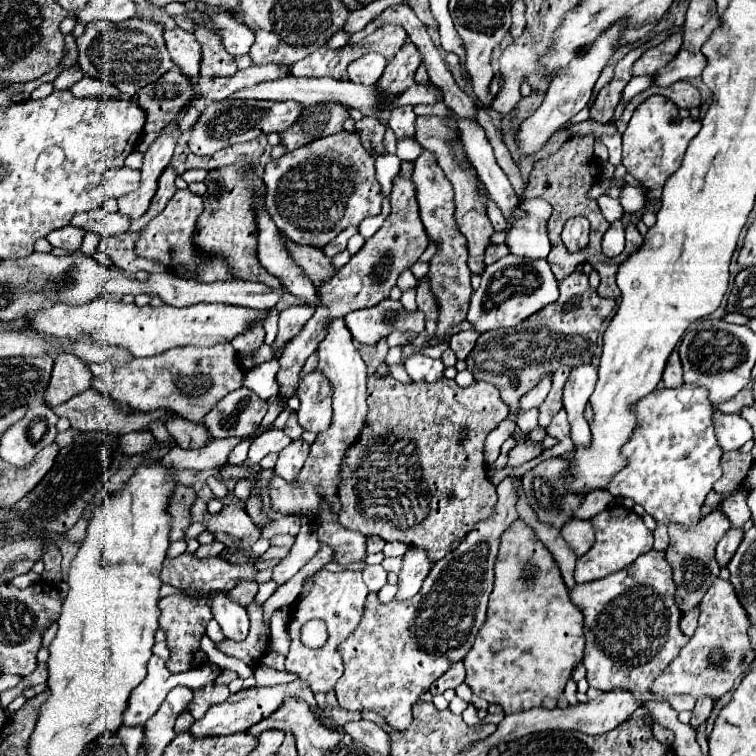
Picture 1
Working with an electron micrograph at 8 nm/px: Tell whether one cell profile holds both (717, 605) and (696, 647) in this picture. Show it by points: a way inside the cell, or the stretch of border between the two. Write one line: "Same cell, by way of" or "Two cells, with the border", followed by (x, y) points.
Same cell, by way of (714, 628)

